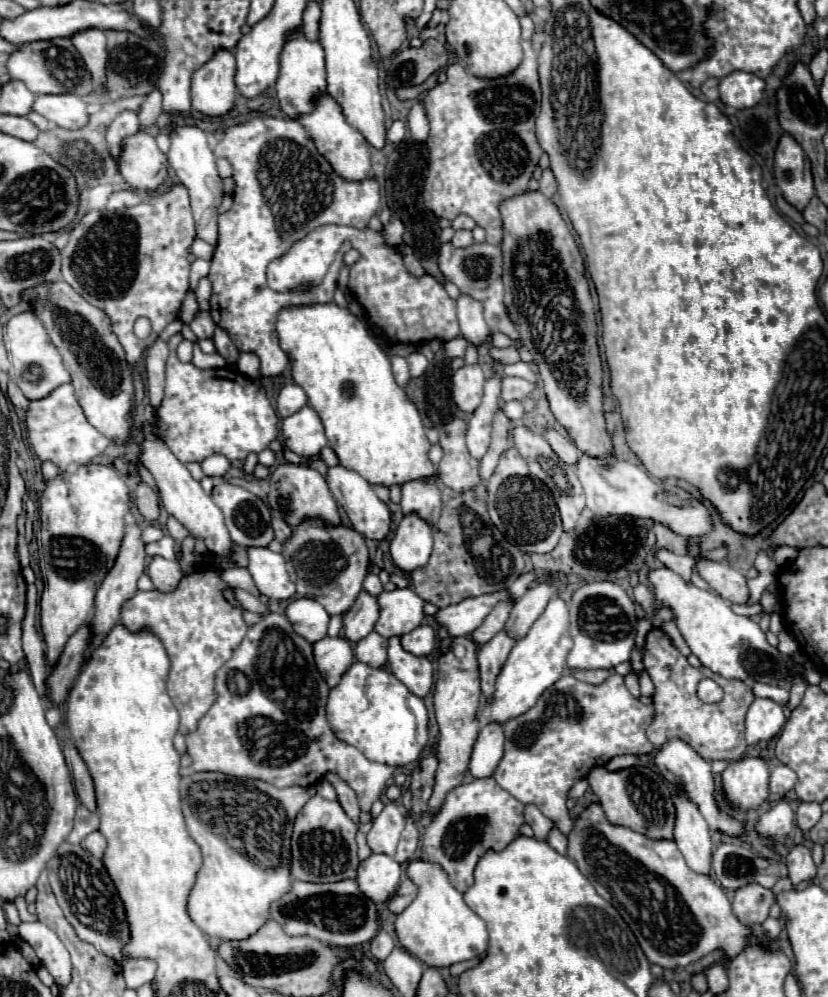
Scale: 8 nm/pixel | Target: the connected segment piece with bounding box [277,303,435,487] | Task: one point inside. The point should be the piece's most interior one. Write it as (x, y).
(375, 430)

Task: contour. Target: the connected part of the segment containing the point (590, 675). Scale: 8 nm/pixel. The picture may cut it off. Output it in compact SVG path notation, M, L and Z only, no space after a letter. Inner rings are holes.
M569 669L569 673L575 679L585 681L585 683L591 683L591 685L599 685L599 683L603 683L611 675L611 671L607 671L607 669L597 669L597 671L577 671L577 669L573 671L573 669Z

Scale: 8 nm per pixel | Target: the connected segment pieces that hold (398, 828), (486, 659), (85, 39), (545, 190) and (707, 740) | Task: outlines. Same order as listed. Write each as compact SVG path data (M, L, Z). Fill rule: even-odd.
M387 803L385 809L375 817L371 831L367 833L367 845L373 853L395 855L399 835L405 825L405 815L397 809L395 803Z
M505 629L499 631L489 643L479 649L479 673L481 673L481 691L485 697L491 697L495 689L495 679L515 645L515 637L511 637Z
M83 29L83 33L75 33L75 37L71 37L71 43L75 45L75 49L79 49L93 81L103 83L107 67L105 33L101 29Z
M549 167L543 169L543 173L541 173L541 179L539 179L539 191L541 191L543 195L547 195L547 197L553 197L553 193L557 191L557 181L555 181L553 171L551 171Z
M651 629L647 635L647 643L643 647L643 665L649 673L655 693L653 693L653 705L655 705L655 719L647 727L647 739L661 747L667 739L677 737L689 743L705 761L739 761L745 757L747 741L745 741L745 715L749 705L753 703L753 691L747 681L739 679L725 679L707 667L695 669L687 663L687 659L673 647L669 637L661 629ZM709 677L717 681L725 695L723 701L717 705L707 705L697 699L697 683Z

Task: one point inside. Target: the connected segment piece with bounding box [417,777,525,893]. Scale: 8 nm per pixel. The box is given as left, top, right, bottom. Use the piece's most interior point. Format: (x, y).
(476, 817)

